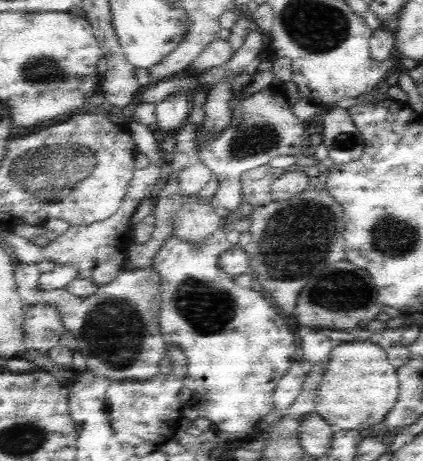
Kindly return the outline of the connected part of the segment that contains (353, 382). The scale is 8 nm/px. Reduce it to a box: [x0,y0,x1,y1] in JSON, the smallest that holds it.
[316,341,398,432]

